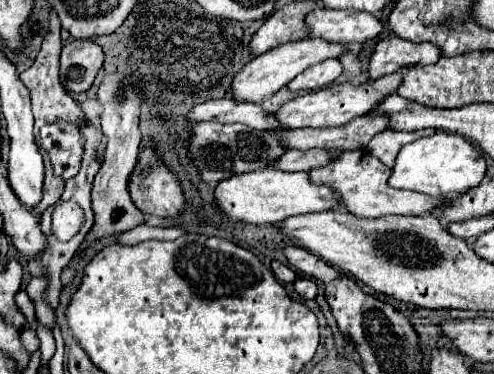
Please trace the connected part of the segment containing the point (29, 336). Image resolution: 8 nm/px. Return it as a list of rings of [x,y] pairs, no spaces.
[[[28,329],[21,332],[20,336],[21,342],[24,345],[25,349],[29,353],[33,353],[34,351],[39,349],[40,341],[36,335],[36,332]]]

